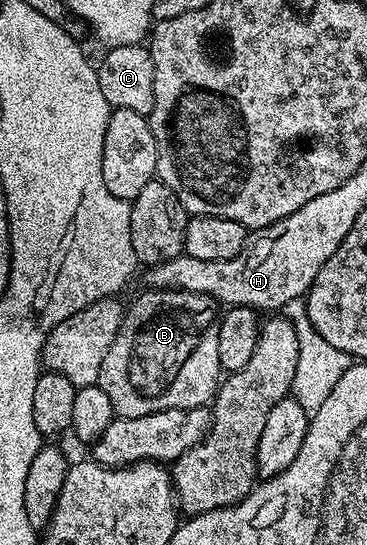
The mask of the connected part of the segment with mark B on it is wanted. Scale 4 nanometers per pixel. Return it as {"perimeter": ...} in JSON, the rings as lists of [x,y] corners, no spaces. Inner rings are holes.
{"perimeter":[[[145,289],[145,292],[124,312],[121,328],[103,357],[96,386],[107,393],[114,416],[119,419],[147,417],[163,409],[195,409],[212,404],[219,384],[223,379],[219,361],[219,322],[218,312],[213,312],[214,300],[207,295],[190,291],[158,291]]]}

